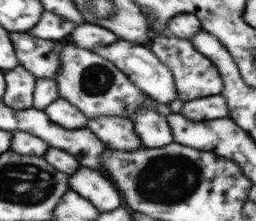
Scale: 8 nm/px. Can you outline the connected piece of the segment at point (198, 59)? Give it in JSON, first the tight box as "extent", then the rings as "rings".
{"extent":[148,37,223,102],"rings":[[[158,37],[152,39],[148,47],[160,61],[170,69],[174,76],[174,83],[177,89],[177,98],[189,102],[192,99],[218,95],[222,91],[223,83],[217,67],[204,57],[190,40],[174,37]]]}

